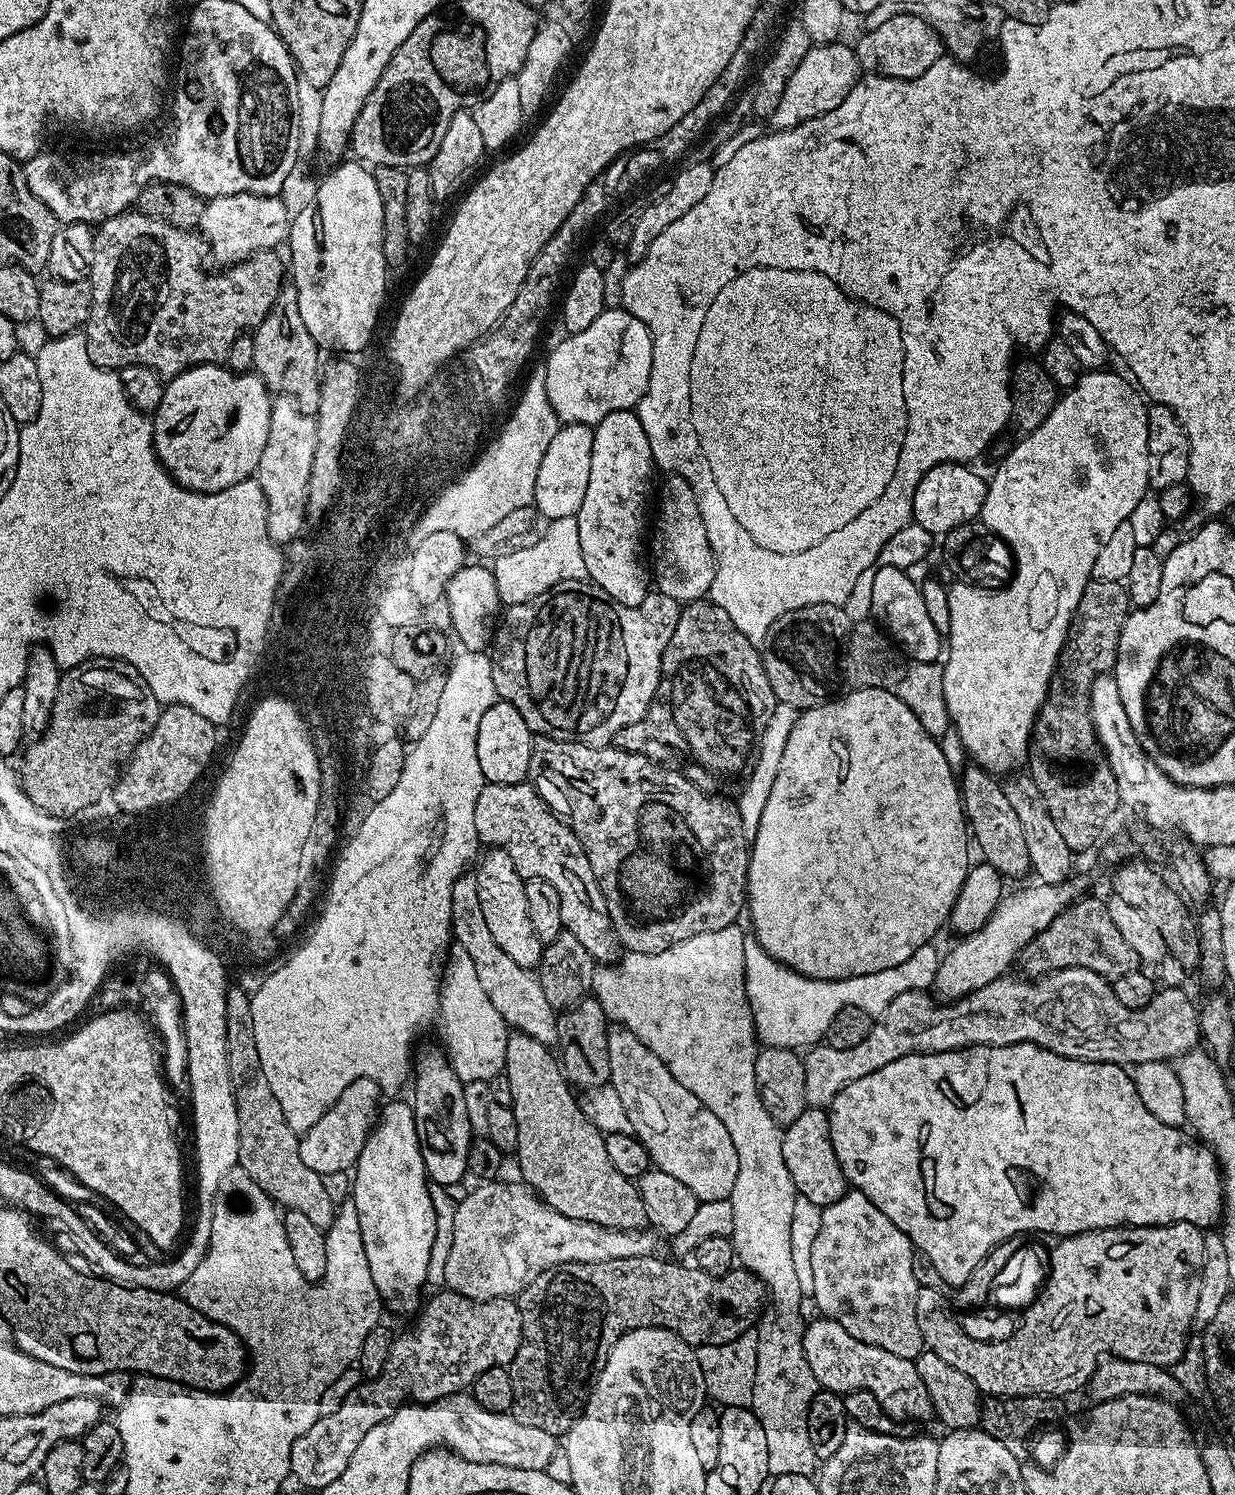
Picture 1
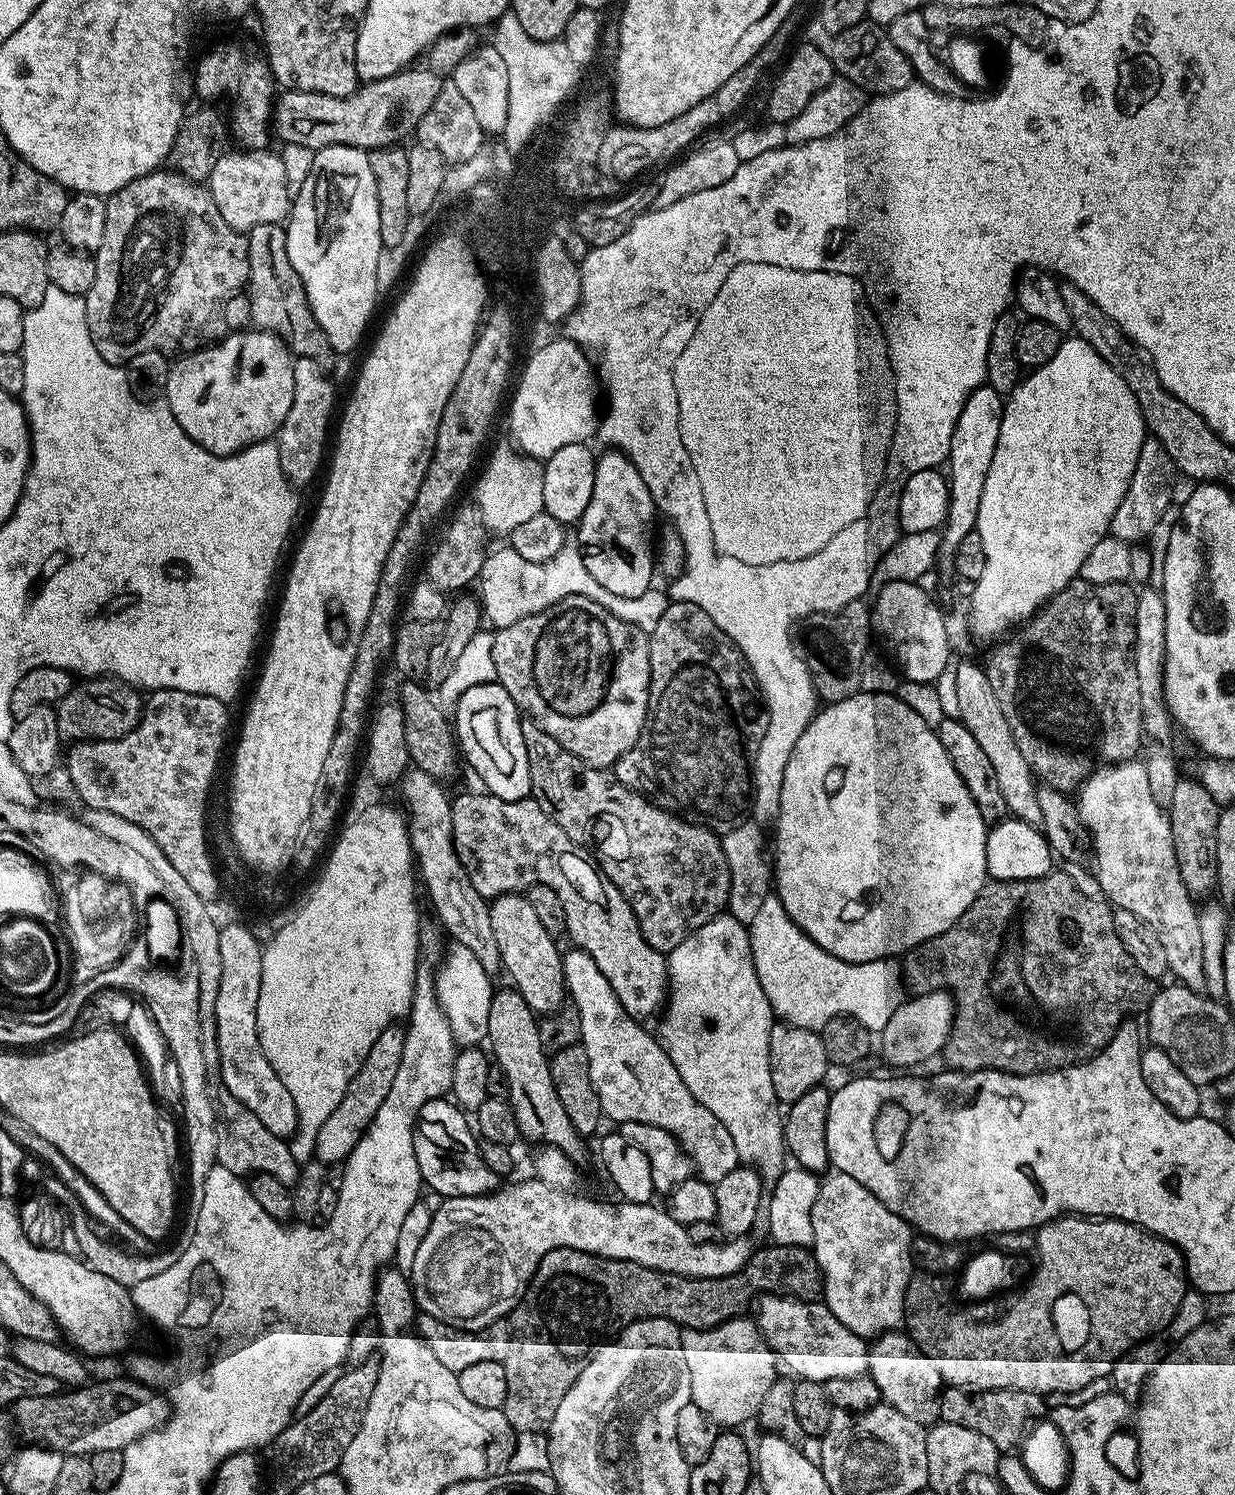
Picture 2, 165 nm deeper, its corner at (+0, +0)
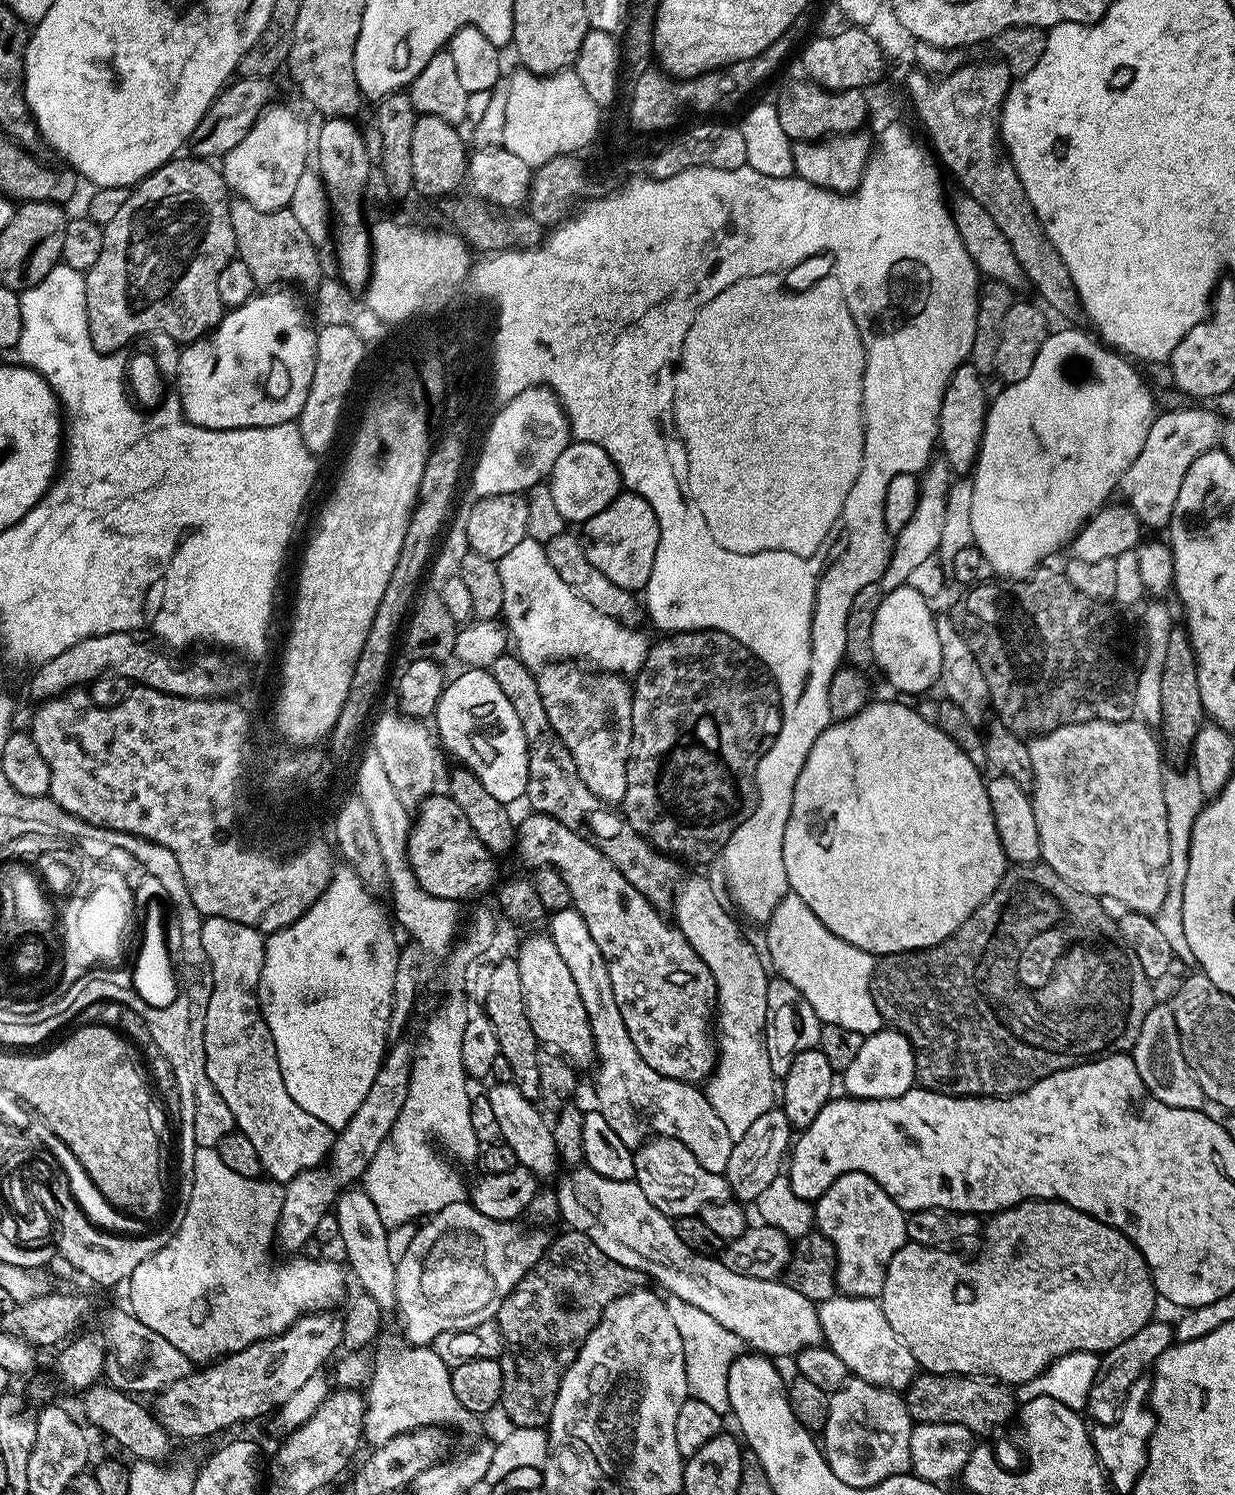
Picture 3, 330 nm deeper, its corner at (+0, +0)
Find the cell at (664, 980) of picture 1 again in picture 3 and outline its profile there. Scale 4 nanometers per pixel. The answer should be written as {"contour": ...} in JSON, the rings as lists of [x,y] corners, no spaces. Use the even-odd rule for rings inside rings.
{"contour":[[[685,875],[676,886],[674,923],[694,946],[698,958],[706,962],[716,983],[714,1032],[718,1037],[716,1069],[703,1085],[704,1097],[722,1118],[735,1142],[750,1130],[750,1125],[778,1100],[778,1077],[770,1070],[770,1058],[764,1045],[766,1026],[766,986],[770,979],[765,961],[736,925],[737,917],[724,909],[718,893],[704,876]]]}

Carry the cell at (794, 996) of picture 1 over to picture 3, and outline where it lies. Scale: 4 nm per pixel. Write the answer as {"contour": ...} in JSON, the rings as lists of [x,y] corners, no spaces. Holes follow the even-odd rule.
{"contour":[[[791,890],[780,897],[778,906],[774,906],[774,914],[766,922],[765,928],[768,929],[764,932],[764,944],[768,947],[767,959],[770,961],[771,971],[793,983],[801,991],[802,998],[806,998],[806,1002],[814,1006],[814,1014],[818,1014],[821,1025],[846,1026],[846,1030],[861,1032],[865,1037],[885,1027],[882,1014],[878,1006],[874,1006],[872,997],[872,975],[876,969],[877,957],[871,952],[838,938],[838,934],[828,930],[818,918],[818,914],[814,914],[814,910],[810,910],[810,906],[806,906],[806,902],[802,902],[802,898]]]}

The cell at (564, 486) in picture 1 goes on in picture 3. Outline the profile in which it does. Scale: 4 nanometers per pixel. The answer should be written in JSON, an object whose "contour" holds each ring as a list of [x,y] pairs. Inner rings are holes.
{"contour":[[[581,440],[569,443],[562,454],[558,454],[558,462],[554,462],[546,483],[554,498],[554,507],[569,525],[587,525],[594,514],[606,510],[606,506],[610,506],[610,502],[614,502],[622,491],[620,471],[616,469],[610,454],[602,450],[600,443],[591,444]]]}

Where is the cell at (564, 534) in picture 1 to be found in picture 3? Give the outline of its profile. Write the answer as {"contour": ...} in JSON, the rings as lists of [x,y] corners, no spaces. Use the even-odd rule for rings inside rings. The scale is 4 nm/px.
{"contour":[[[526,538],[518,542],[498,563],[504,603],[502,620],[514,641],[515,651],[529,668],[536,670],[546,664],[575,658],[585,660],[580,662],[602,672],[635,674],[640,671],[649,641],[644,641],[643,634],[635,632],[635,627],[594,610],[590,602],[562,582],[558,570],[550,566],[541,541]]]}

